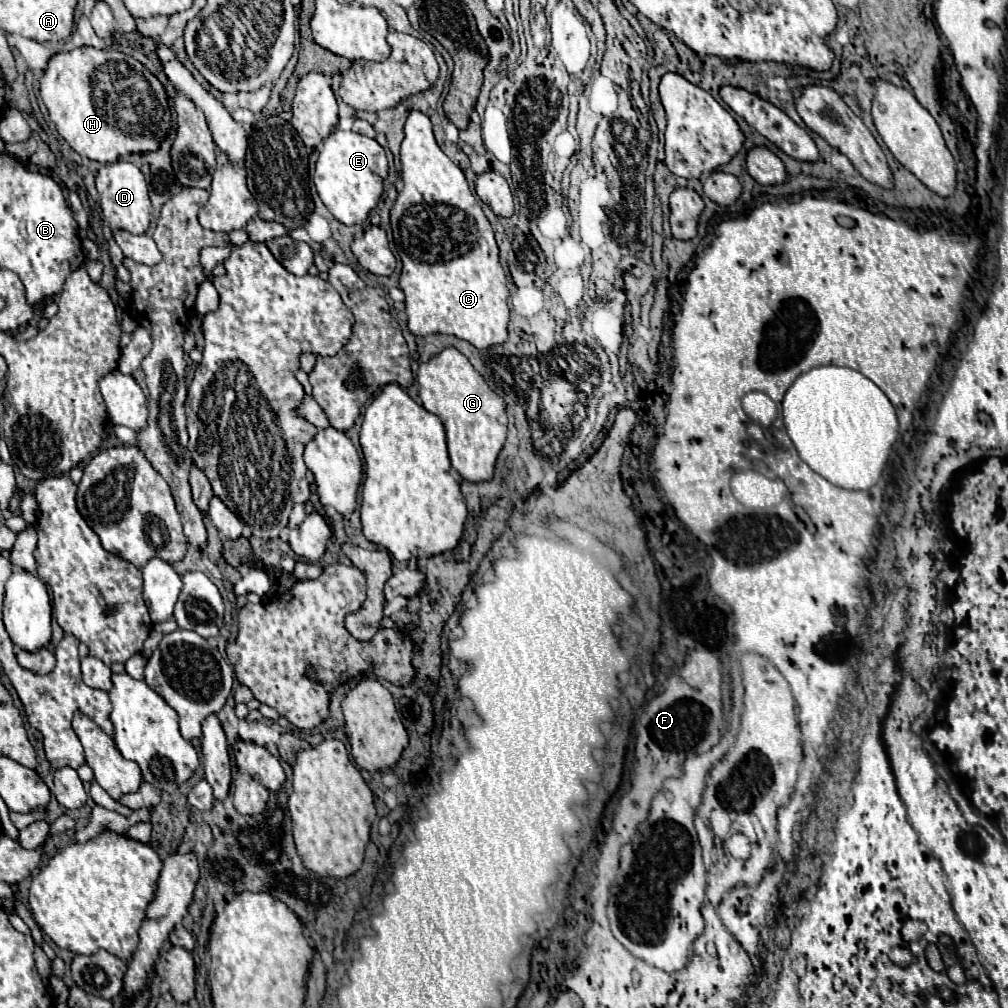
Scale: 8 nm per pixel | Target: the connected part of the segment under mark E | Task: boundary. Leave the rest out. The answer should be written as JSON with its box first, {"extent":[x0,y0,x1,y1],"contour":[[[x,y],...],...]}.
{"extent":[314,132,388,224],"contour":[[[330,132],[324,142],[314,170],[314,184],[320,200],[330,214],[342,224],[360,224],[368,212],[376,206],[384,190],[384,178],[388,172],[388,160],[382,146],[368,136],[356,132]]]}

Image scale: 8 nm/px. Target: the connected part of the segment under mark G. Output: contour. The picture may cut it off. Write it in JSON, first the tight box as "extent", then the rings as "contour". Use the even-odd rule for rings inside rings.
{"extent":[416,346,508,480],"contour":[[[450,346],[432,356],[428,362],[422,362],[416,376],[420,384],[422,406],[428,412],[440,416],[440,420],[444,422],[452,466],[464,480],[490,480],[498,452],[502,450],[506,440],[508,420],[504,412],[504,400],[488,388],[486,380],[472,368],[468,358]]]}

